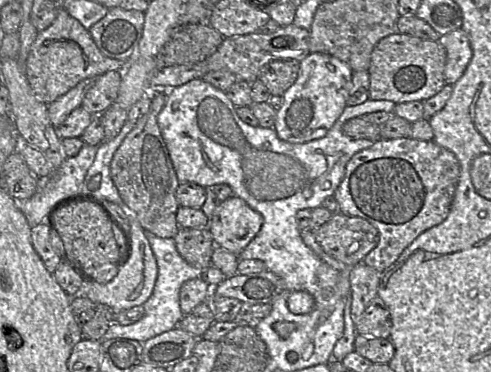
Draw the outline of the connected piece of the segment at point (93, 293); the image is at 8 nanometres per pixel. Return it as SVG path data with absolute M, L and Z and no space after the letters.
M133 214L126 215L130 225L130 257L128 261L120 267L118 274L110 282L84 283L81 292L93 302L109 306L113 312L143 306L153 293L158 275L156 258L145 236L145 229Z

